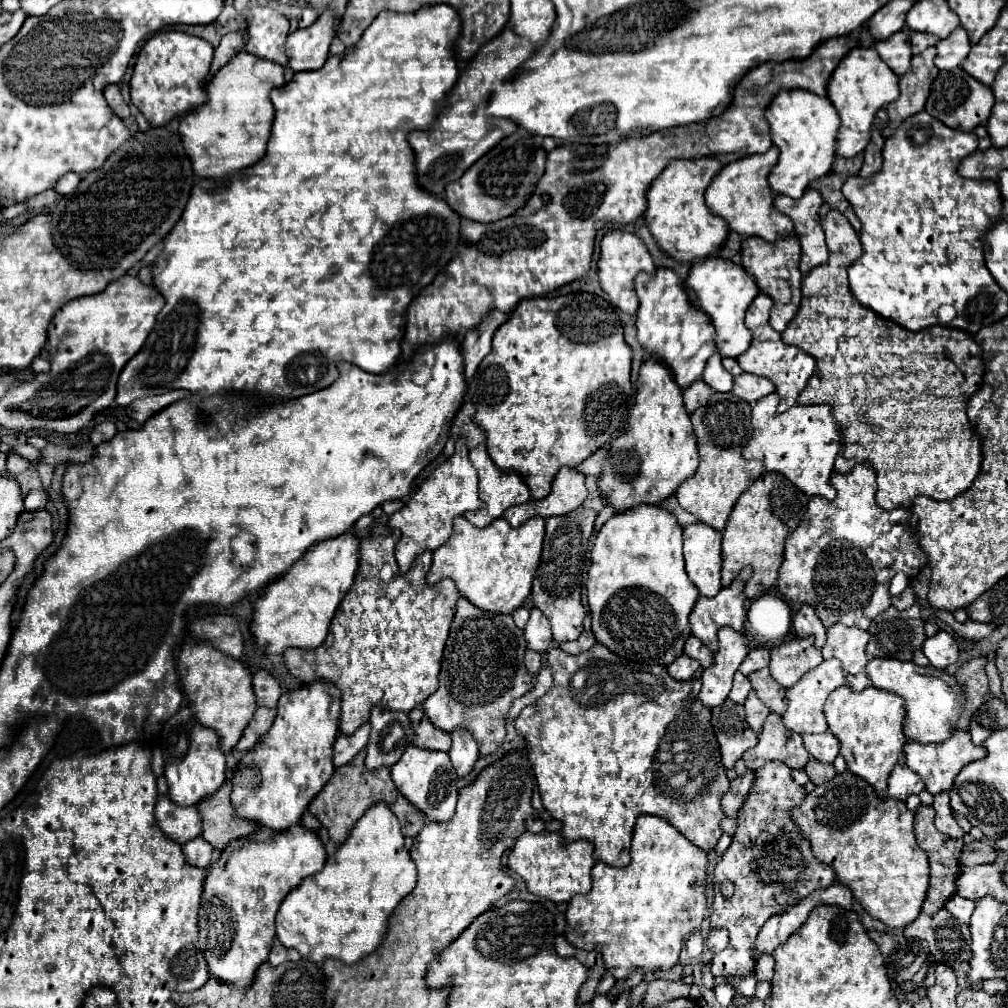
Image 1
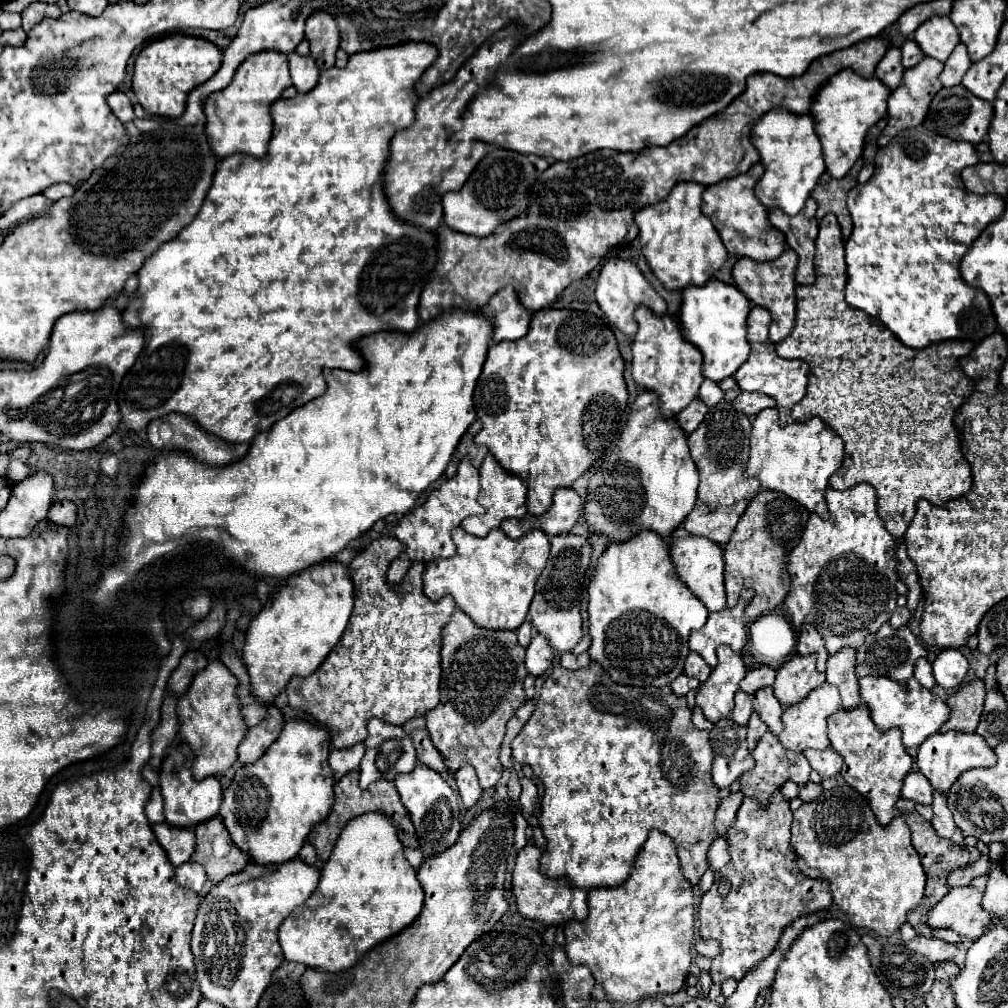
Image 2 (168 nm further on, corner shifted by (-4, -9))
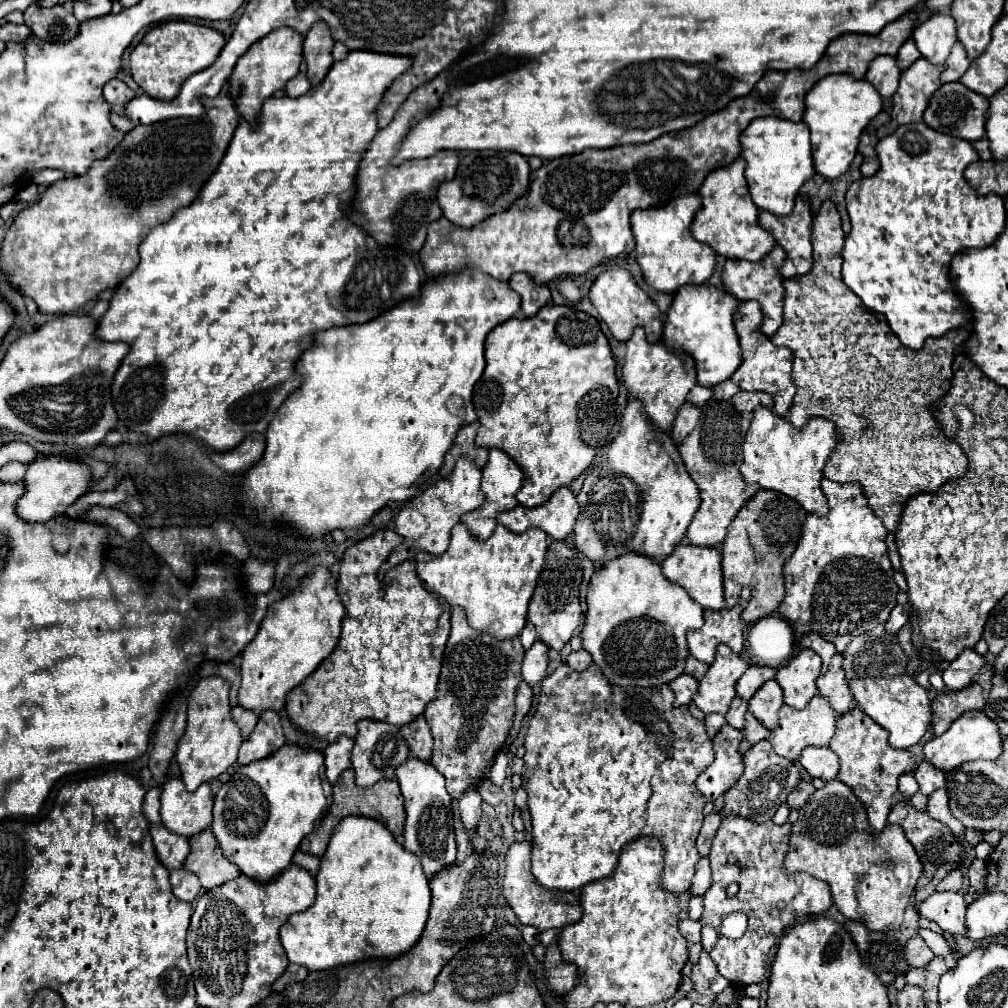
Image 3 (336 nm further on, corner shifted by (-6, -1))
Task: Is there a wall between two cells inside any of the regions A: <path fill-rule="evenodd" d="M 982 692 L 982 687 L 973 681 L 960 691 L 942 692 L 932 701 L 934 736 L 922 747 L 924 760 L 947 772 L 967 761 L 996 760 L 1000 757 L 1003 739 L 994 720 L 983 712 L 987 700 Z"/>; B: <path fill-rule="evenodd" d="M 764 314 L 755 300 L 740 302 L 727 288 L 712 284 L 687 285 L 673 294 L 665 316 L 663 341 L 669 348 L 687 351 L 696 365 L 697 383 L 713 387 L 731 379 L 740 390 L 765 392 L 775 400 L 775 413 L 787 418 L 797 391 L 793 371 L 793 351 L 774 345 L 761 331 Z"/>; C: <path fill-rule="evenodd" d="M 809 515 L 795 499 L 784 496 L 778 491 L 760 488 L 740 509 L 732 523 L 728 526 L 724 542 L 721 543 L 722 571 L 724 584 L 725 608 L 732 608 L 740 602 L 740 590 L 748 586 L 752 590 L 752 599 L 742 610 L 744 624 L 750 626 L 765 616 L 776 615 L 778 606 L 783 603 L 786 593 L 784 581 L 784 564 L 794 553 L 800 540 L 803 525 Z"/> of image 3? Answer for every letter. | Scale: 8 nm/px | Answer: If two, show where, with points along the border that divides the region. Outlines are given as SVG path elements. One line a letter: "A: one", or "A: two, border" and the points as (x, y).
A: two, border (982, 711), (970, 710), (964, 712), (946, 730), (934, 736)
B: two, border (741, 302), (735, 310), (734, 326), (739, 338), (742, 360), (731, 374), (732, 377)
C: one

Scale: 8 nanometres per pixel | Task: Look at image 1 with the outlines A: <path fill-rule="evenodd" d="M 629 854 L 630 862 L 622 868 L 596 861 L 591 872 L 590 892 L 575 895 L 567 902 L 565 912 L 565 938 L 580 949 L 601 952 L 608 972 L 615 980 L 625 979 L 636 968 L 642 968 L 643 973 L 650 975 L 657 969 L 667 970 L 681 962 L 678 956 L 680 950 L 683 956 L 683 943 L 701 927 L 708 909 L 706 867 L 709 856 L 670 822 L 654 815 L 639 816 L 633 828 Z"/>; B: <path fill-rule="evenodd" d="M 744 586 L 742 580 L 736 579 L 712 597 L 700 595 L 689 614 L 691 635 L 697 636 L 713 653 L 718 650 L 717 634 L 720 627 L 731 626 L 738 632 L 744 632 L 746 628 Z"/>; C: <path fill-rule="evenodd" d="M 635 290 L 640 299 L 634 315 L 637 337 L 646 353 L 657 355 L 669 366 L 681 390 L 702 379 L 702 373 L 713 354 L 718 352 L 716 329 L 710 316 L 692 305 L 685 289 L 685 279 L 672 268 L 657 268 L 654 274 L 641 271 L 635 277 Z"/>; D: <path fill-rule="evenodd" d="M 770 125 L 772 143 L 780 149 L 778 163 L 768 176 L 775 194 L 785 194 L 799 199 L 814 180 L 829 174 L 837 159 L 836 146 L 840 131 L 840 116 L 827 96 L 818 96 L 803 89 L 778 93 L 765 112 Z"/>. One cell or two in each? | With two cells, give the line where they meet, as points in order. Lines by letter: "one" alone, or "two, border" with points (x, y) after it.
A: one
B: one
C: one
D: one

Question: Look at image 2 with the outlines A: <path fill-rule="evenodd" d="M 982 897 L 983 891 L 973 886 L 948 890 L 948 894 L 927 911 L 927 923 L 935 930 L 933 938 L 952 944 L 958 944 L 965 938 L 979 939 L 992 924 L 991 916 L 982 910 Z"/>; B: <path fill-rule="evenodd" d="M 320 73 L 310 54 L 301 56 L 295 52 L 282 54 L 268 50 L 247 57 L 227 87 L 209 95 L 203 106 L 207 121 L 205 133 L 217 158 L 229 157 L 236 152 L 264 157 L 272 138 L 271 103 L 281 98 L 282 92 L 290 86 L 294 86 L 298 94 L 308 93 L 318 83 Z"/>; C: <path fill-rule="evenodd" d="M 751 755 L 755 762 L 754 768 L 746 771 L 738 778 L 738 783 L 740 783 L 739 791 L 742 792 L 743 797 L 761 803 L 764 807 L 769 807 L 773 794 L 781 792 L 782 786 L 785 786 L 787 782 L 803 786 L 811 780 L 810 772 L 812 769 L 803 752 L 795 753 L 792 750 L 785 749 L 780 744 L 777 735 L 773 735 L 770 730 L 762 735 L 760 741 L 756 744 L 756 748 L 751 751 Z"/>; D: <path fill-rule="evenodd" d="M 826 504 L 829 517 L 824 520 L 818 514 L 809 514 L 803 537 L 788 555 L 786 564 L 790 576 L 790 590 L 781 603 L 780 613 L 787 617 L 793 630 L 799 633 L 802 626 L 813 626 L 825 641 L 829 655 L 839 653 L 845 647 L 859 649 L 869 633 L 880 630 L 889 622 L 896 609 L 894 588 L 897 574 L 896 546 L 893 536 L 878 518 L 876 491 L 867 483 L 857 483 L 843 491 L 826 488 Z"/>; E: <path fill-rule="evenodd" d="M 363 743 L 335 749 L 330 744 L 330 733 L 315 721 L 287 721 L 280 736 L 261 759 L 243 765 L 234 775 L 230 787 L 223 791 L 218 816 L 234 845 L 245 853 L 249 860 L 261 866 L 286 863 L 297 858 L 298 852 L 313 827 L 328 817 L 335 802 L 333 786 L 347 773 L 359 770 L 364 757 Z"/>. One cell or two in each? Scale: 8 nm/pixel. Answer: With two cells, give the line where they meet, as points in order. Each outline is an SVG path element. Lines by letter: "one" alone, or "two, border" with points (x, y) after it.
A: two, border (935, 930), (938, 928), (951, 928), (964, 938)
B: two, border (288, 54), (288, 73), (292, 85)
C: one
D: one
E: two, border (332, 747), (327, 762), (335, 781)

